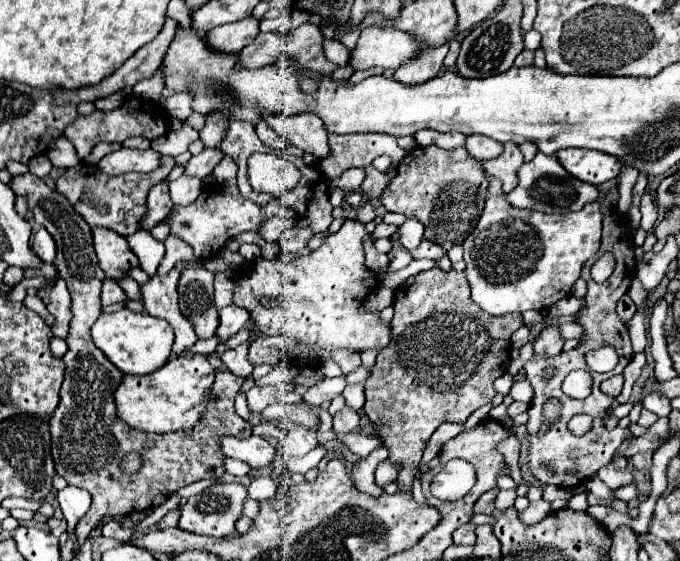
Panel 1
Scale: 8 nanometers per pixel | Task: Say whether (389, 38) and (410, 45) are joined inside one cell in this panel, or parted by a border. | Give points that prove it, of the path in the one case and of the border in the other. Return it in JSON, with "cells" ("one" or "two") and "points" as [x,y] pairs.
{"cells":"one","points":[[400,45]]}

